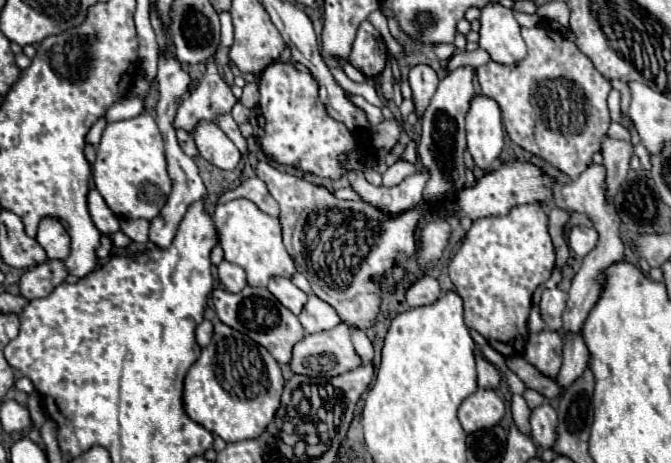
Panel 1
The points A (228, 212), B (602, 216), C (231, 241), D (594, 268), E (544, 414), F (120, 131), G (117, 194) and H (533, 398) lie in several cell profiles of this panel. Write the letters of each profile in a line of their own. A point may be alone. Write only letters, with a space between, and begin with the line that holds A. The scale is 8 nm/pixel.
A C
B D
E
F G
H

